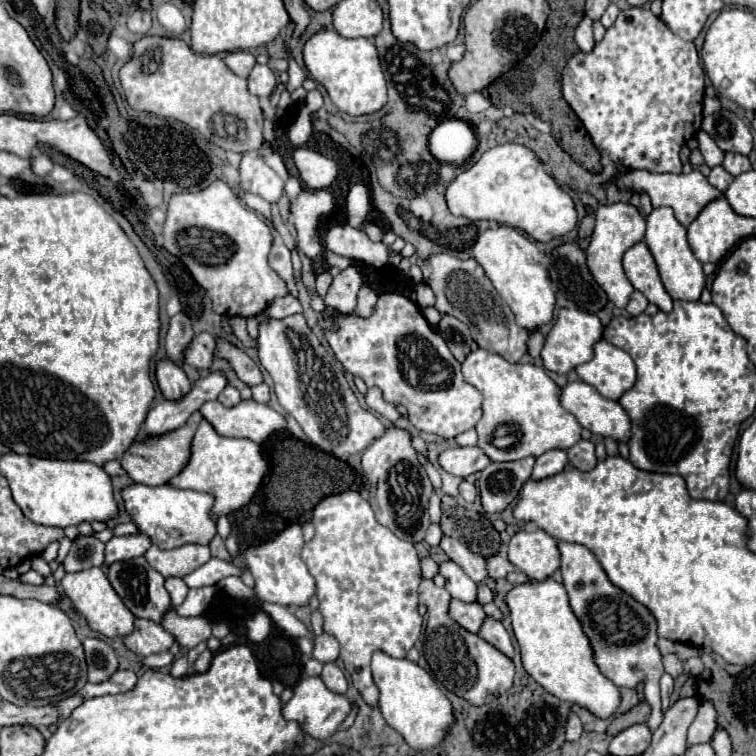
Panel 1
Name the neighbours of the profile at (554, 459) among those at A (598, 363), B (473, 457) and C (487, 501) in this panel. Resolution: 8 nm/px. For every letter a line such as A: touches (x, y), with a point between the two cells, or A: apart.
A: apart
B: apart
C: touches (532, 468)

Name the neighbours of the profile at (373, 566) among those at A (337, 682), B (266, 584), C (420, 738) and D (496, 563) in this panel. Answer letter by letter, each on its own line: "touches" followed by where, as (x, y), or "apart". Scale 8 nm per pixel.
A: touches (346, 674)
B: touches (308, 568)
C: touches (371, 674)
D: apart

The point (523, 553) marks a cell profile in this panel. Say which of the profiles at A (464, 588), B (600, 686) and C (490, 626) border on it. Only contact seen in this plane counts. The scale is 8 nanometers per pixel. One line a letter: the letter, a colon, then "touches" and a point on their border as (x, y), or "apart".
A: apart
B: touches (543, 579)
C: apart

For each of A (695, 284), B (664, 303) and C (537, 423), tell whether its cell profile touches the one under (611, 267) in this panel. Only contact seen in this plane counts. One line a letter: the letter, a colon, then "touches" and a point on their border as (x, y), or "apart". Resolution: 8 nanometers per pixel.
A: touches (645, 228)
B: touches (623, 267)
C: apart

